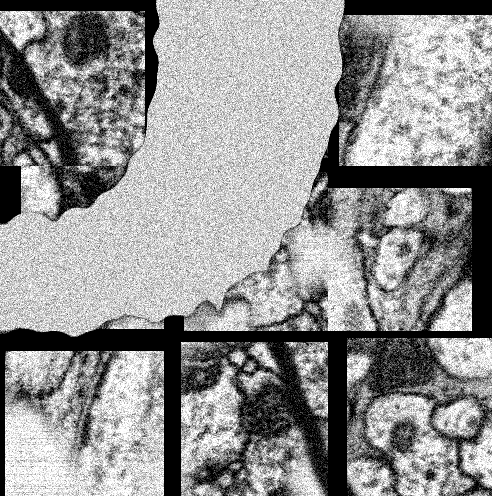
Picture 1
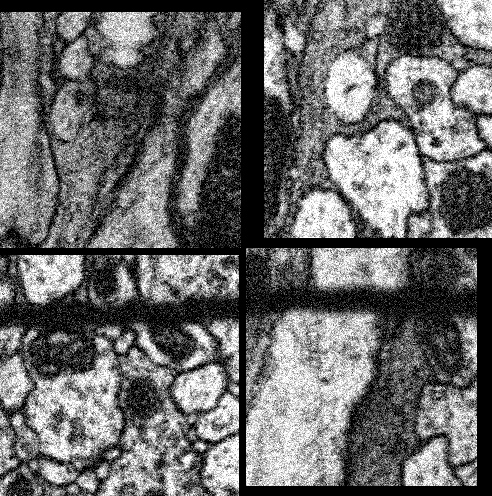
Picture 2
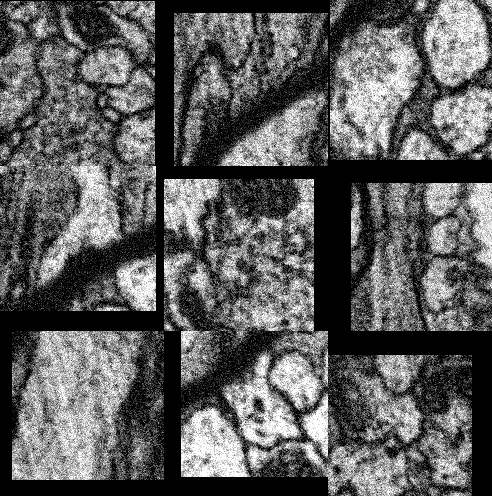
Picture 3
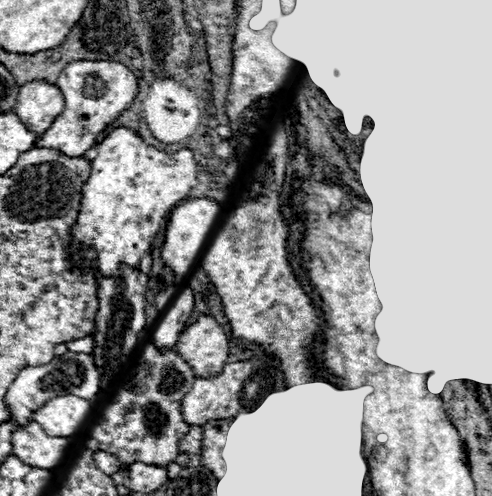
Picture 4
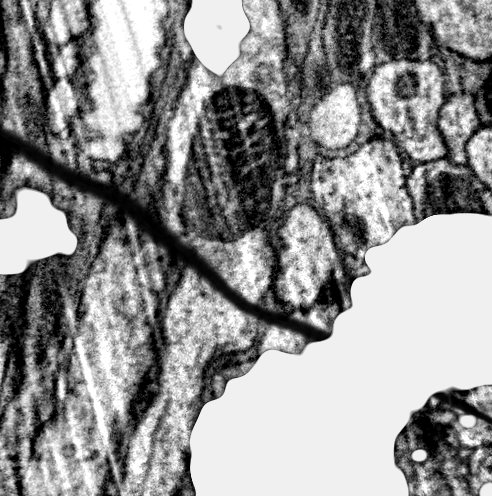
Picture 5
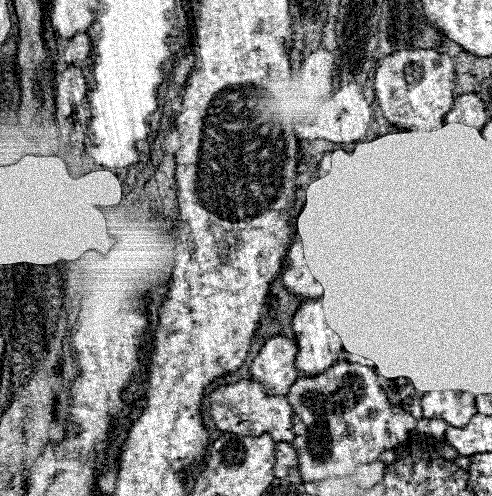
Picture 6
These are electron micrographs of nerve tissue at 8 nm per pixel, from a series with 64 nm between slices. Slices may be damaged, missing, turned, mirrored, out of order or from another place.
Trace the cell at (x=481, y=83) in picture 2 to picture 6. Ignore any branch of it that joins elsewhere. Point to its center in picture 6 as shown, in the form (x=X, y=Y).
(x=468, y=114)

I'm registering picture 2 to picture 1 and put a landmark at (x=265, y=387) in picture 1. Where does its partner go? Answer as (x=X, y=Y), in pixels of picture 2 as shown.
(x=134, y=370)

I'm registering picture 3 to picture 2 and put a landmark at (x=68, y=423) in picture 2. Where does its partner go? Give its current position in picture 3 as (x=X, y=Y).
(x=461, y=450)

